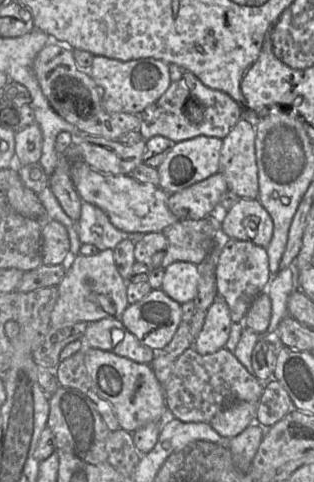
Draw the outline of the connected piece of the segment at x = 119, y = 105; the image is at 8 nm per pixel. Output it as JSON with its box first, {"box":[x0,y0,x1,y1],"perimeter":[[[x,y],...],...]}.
{"box":[90,55,171,115],"perimeter":[[[95,55],[90,76],[101,91],[101,103],[107,112],[137,115],[157,101],[171,84],[168,64],[154,58],[118,60]]]}

